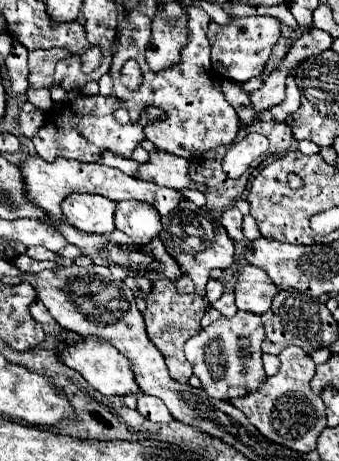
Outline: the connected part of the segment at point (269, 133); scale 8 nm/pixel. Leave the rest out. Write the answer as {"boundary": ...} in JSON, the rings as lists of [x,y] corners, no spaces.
{"boundary":[[[257,121],[257,123],[251,123],[251,125],[239,129],[239,137],[247,135],[247,133],[261,133],[261,135],[265,135],[269,139],[269,143],[271,143],[269,155],[285,153],[293,145],[293,133],[291,133],[291,129],[285,123]]]}

